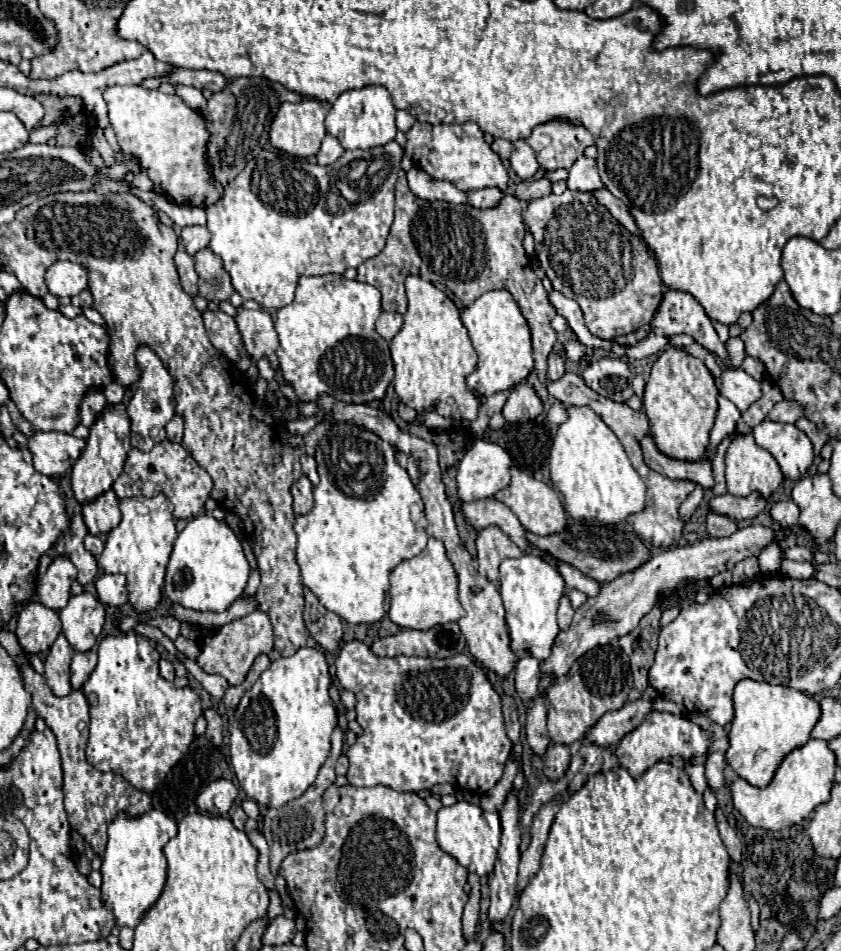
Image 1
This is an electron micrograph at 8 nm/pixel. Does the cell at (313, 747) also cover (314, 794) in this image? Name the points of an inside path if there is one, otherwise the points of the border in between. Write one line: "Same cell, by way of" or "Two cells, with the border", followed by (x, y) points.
Two cells, with the border (265, 809), (279, 808), (299, 798), (314, 784), (320, 768), (330, 755), (332, 732), (337, 725), (341, 724)

